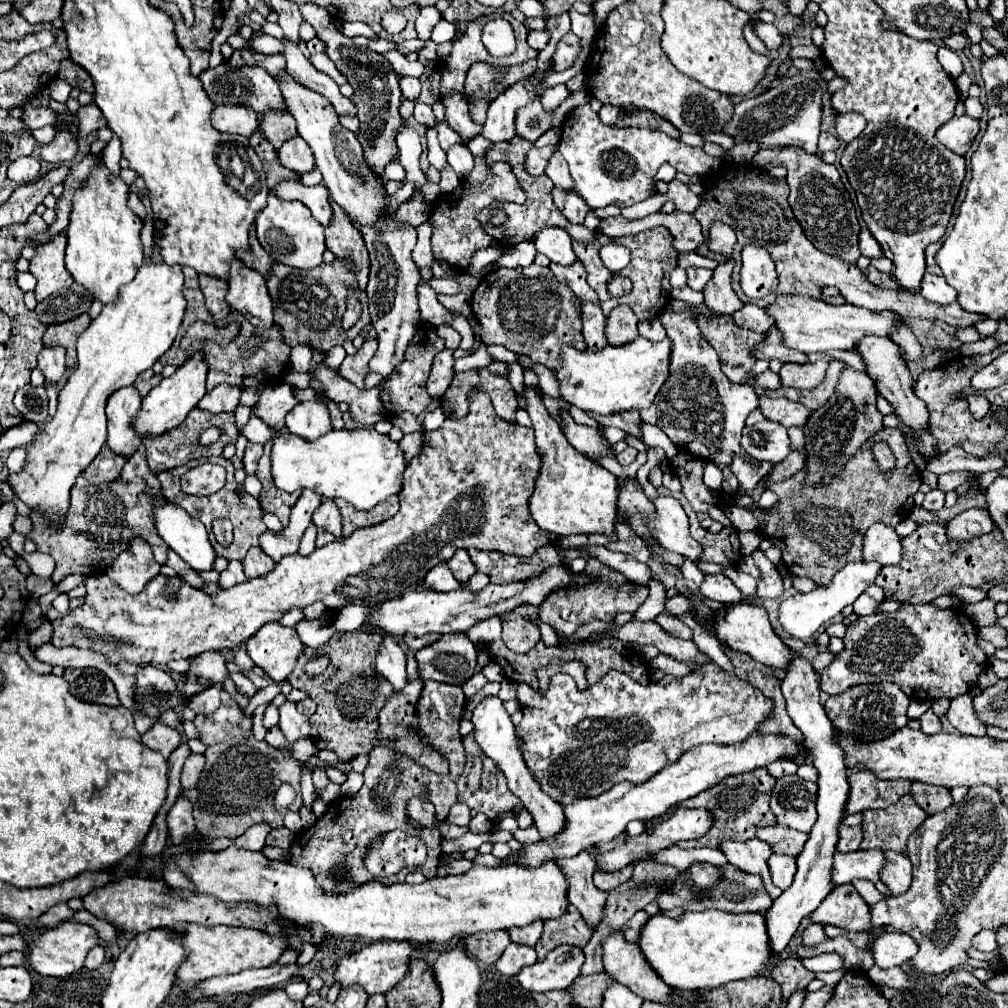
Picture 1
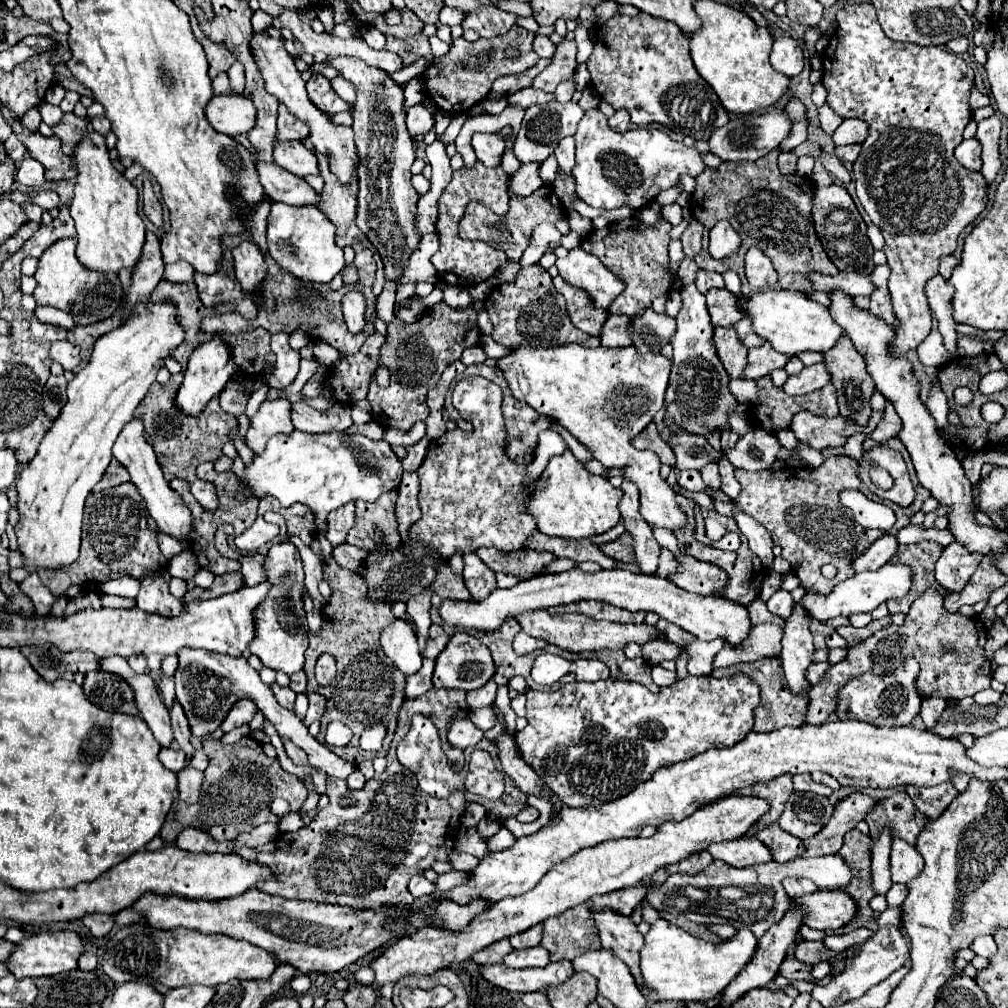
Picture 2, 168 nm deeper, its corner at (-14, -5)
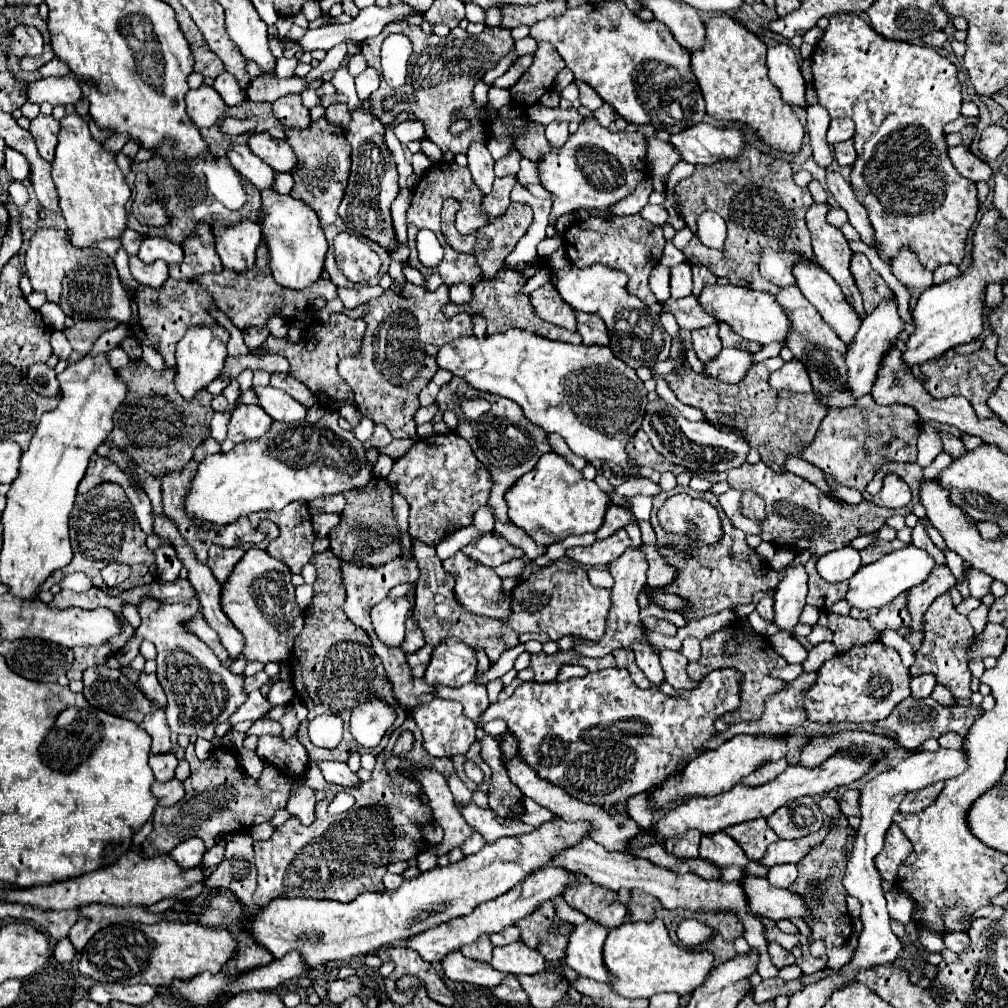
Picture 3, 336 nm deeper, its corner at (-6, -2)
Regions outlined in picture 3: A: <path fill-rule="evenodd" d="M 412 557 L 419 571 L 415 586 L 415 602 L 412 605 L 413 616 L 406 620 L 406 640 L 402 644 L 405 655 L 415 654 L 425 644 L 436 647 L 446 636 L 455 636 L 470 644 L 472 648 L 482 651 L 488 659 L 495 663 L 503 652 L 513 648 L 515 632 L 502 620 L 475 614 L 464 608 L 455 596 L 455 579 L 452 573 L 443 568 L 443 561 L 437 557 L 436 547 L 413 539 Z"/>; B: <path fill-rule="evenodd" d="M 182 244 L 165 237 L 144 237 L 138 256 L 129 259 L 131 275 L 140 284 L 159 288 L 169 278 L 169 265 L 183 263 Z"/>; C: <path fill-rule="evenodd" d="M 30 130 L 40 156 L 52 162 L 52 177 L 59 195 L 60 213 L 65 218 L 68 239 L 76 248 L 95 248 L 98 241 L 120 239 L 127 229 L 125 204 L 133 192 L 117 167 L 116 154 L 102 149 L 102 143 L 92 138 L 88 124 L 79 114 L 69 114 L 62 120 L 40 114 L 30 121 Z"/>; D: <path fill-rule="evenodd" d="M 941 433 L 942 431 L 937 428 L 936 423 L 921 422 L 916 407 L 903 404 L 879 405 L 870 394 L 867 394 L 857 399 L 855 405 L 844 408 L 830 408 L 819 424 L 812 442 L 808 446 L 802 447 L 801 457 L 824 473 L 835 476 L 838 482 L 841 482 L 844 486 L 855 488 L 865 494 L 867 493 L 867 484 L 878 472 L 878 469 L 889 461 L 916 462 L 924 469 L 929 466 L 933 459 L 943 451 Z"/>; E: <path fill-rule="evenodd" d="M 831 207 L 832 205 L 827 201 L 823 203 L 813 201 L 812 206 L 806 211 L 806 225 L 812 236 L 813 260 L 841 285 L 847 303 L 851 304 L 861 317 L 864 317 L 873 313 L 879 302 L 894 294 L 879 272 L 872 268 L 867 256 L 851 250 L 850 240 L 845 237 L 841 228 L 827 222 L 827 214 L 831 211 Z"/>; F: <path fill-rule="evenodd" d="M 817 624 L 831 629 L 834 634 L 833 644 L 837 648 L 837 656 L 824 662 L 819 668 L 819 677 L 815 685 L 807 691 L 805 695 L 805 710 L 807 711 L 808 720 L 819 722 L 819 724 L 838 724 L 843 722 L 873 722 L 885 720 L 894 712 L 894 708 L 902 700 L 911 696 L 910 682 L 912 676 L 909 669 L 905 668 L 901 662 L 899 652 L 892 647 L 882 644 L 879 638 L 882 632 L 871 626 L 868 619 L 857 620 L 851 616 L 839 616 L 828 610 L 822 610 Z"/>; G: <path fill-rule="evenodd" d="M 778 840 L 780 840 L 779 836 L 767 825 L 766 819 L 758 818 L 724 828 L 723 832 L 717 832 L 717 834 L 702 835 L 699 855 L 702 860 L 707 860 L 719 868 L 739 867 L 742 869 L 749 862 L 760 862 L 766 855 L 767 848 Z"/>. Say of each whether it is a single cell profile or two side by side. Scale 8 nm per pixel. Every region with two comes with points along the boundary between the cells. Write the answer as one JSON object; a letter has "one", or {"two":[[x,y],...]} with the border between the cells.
{"A":{"two":[[412,617],[411,619],[421,630],[426,643]]},"B":{"two":[[137,257],[145,263],[151,263],[155,259],[162,259],[168,265]]},"C":{"two":[[60,121],[60,129],[57,134],[52,161]]},"D":{"two":[[921,422],[919,424],[916,444],[916,461]]},"E":{"two":[[854,253],[850,260],[850,272],[861,294],[863,309],[866,314]]},"F":{"two":[[878,641],[860,644],[854,646],[849,651],[838,653]]},"G":{"two":[[723,833],[730,835],[751,861]]}}

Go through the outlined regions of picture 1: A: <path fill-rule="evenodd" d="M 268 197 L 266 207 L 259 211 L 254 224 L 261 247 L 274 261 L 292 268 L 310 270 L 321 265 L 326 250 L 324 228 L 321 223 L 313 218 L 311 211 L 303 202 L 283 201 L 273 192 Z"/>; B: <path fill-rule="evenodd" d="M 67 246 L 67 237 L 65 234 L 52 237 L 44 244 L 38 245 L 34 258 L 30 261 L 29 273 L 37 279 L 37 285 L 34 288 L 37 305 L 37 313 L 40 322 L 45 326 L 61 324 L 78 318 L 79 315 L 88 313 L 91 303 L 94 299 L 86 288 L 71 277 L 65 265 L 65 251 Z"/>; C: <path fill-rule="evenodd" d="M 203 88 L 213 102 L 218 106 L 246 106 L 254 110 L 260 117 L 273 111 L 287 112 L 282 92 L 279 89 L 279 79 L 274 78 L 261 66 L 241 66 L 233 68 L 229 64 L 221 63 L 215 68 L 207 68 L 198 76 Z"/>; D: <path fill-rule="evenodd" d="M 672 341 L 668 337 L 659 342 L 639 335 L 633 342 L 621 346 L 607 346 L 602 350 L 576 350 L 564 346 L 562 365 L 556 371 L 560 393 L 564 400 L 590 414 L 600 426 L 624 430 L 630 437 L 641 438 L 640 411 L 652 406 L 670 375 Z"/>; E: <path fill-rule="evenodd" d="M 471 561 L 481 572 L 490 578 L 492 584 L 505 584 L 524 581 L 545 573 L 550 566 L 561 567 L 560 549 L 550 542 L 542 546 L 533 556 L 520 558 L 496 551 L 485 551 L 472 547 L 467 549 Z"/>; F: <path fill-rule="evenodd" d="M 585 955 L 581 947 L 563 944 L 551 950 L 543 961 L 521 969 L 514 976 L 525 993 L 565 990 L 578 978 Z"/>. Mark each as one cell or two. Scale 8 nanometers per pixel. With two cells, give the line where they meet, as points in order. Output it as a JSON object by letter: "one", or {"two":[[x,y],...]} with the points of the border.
{"A":"one","B":"one","C":"one","D":{"two":[[639,411],[636,409],[624,409],[608,414],[589,413]]},"E":"one","F":"one"}

